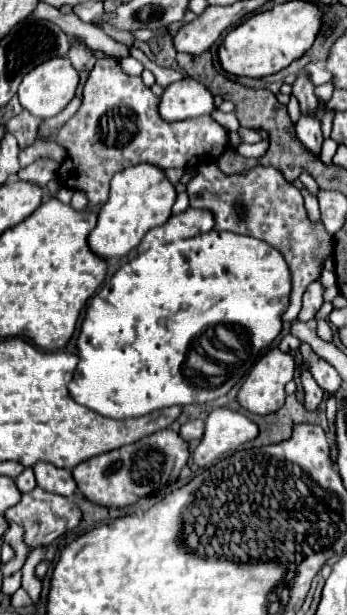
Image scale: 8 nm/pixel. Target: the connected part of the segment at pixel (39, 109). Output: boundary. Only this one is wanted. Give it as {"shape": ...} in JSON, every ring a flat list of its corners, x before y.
{"shape":[[68,58,46,60,46,62,38,64,34,70,30,70,24,76,24,80,22,80,20,88,18,88,18,100,20,100,22,108,26,108,32,116,38,116,42,120,54,118,74,98,78,82,80,82,80,76,78,76,78,72,74,70,74,66,70,64]]}

